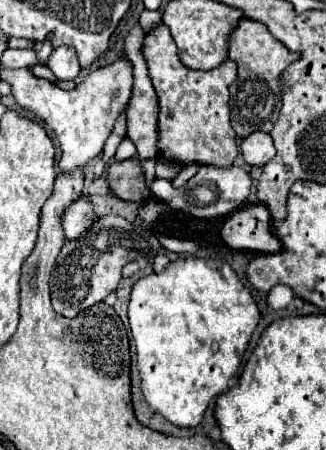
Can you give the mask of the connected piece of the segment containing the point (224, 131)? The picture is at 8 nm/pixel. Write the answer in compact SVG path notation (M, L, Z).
M164 23L146 33L142 55L148 65L152 87L158 95L158 157L178 165L214 165L232 167L238 147L236 133L230 125L230 93L228 87L236 79L236 63L226 59L210 71L194 71L178 59L176 43Z

